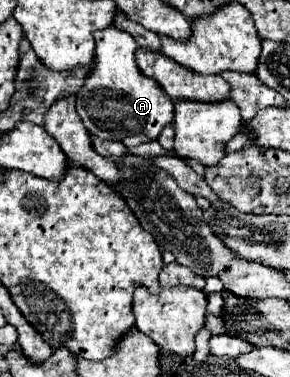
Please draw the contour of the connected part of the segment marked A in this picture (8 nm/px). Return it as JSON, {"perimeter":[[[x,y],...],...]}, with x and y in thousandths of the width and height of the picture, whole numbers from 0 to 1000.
{"perimeter":[[[372,72],[324,88],[331,151],[310,199],[269,236],[262,294],[310,358],[345,369],[414,374],[434,390],[469,390],[483,379],[538,374],[572,332],[600,321],[600,268],[531,220],[503,210],[462,162],[476,119],[448,93]]]}

